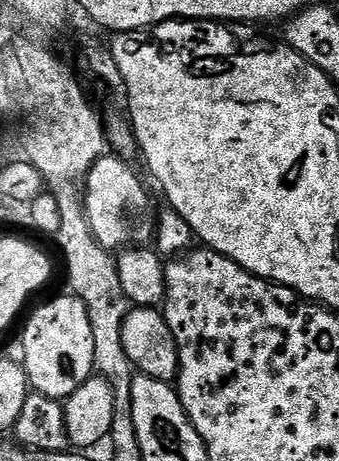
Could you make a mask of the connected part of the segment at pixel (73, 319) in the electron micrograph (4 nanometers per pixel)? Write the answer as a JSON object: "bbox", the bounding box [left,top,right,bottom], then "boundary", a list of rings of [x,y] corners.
{"bbox":[21,294,95,401],"boundary":[[[66,294],[41,304],[32,313],[31,320],[23,331],[23,355],[21,354],[21,362],[27,374],[27,380],[31,382],[32,392],[60,401],[66,401],[70,395],[77,393],[77,389],[81,389],[81,385],[85,385],[85,381],[92,378],[95,371],[93,325],[89,325],[89,313],[75,294]]]}

